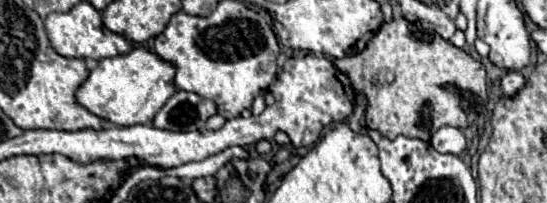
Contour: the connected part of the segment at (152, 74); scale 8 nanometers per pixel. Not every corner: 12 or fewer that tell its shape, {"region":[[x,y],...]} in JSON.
{"region":[[139,46],[101,60],[75,100],[111,124],[151,124],[173,66]]}

